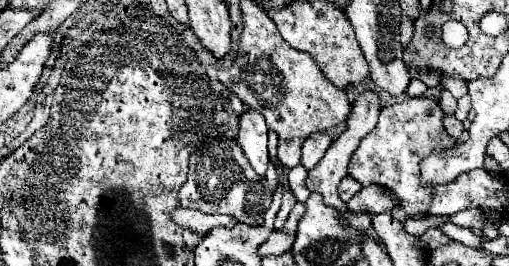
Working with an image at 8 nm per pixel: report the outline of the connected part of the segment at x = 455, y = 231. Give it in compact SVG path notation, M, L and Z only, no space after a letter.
M446 223L444 227L440 227L448 237L452 237L454 241L458 241L458 243L464 243L464 245L468 245L468 247L472 247L472 249L480 249L482 247L482 237L478 237L478 235L474 235L470 229L466 229L466 227L458 227L458 225L454 225L454 223Z

